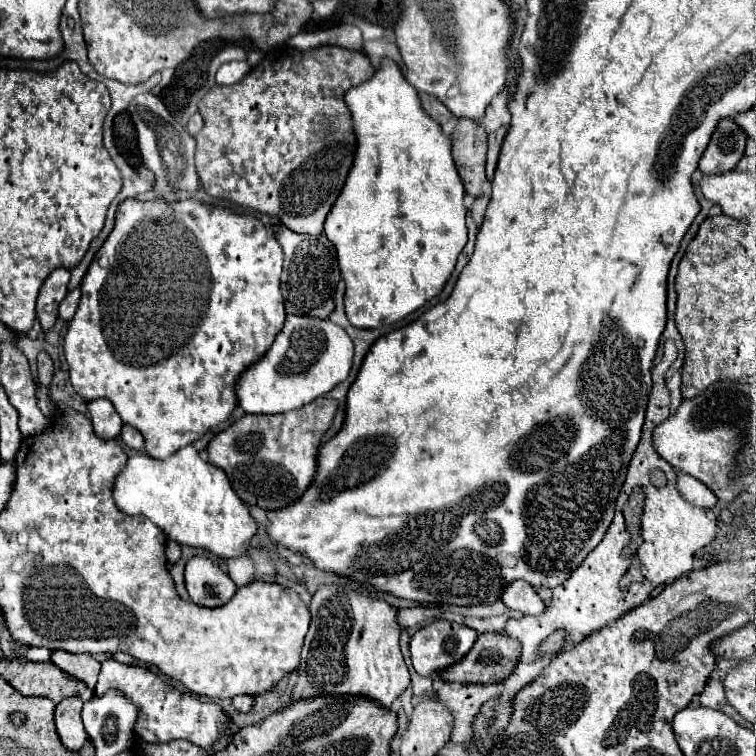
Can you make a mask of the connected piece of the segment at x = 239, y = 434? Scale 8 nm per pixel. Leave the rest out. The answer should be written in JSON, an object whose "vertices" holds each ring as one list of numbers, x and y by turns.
{"vertices":[[318,397,300,409,278,415,244,415,218,433,206,447,208,461,224,469,236,495,266,511,278,511,296,503,314,481,322,435,330,429,338,401]]}

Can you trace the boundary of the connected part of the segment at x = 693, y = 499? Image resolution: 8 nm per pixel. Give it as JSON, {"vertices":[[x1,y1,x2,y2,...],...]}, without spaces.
{"vertices":[[678,473,678,489,680,489,680,495,690,503,690,505,696,505,696,507,708,507,712,509,716,505,716,497,714,493,704,485,700,483,698,479,686,475,686,473]]}

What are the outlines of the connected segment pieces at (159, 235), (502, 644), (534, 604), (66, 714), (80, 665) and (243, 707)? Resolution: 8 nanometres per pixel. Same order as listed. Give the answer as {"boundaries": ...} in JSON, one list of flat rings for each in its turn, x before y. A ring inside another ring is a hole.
{"boundaries":[[[126,199,120,203,116,211,114,231,108,235,100,253,108,255,110,267,102,269,96,259,90,263,80,283,82,297,80,297,78,309,72,321,68,323,68,331,64,337,64,355,70,367,70,383,84,401,108,399,118,411,122,423,142,433,144,443,146,443,146,453,154,459,166,459,178,449,194,443,208,429,224,423,232,415,238,403,236,387,234,387,236,379,240,377,242,371,246,371,250,365,254,365,258,359,266,355,276,335,282,331,284,321,286,321,284,299,280,293,280,273,282,273,282,259,284,259,282,247,276,241,272,227,264,225,260,219,248,213,234,213,230,209,224,209,218,205,206,205,196,199,182,199,182,201,172,201,172,203,164,199,154,199,154,201]],[[482,633,478,635,470,653,454,667,442,671,440,677,444,681,458,681,458,683,484,683,484,685,496,683,506,679,516,669,518,657,520,657,520,643,516,643,516,639,510,639,506,633]],[[516,579,502,589,500,601,508,609,514,609,514,611,520,611,526,615,540,615,544,611,544,603,536,595,534,587,522,579]],[[76,695,64,697,56,705,56,729,58,729,58,735,60,735,62,743,72,751,78,751,84,745,84,741,88,739,88,735,86,735,86,731,82,727,80,711,82,711,82,699,78,699]],[[54,649,52,659,54,665,58,665,64,673,84,681,88,687,94,687,98,681,98,671,100,671,100,661,96,661,88,653,68,653]],[[238,695,238,697,232,699,232,705,234,705,234,709,238,713,248,713,250,707,252,707,252,703,254,703,254,699,248,697,248,695]]]}

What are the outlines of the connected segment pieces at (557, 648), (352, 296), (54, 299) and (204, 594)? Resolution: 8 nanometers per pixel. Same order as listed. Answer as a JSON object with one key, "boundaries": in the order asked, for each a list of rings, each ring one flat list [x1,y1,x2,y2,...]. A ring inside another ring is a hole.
{"boundaries":[[[556,629,550,637,546,637,544,641,542,641,542,645,540,645,540,655,558,655,564,647,564,639,566,639,566,635,564,635,564,631,560,631,560,629]],[[382,59,380,67,374,71,374,75,368,81,364,81,362,85,356,85,356,87,346,91,344,101,346,101,350,113,352,113,354,135,356,135,356,153,354,153,354,165,350,167,348,177,346,177,344,189,338,195,338,199,336,199,328,219,326,219,324,233,336,247,338,265,340,265,340,271,342,271,342,279,346,283,344,305,346,305,346,315,348,315,350,323,354,327,360,327,360,329,374,329,374,327,390,325,390,323,396,323,396,321,404,319,406,315,410,315,412,311,416,311,418,307,422,307,426,301,430,301,432,297,436,297,442,291,444,283,452,275,452,269,456,265,456,259,458,259,460,251,466,245,466,221,464,221,466,207,464,207,464,201,462,201,464,199,464,185,462,185,462,181,458,177,458,171,456,171,456,165,452,161,452,141,450,141,450,137,442,131,442,127,434,119,430,119,430,115,426,115,426,111,420,103,418,91,406,81,400,67,392,59]],[[58,267,48,275,48,279,44,281,44,287,40,289,36,311,44,331,48,331,56,321,58,305,68,293,68,281,70,281,70,271,64,267]],[[206,557,188,559,184,579,192,603,200,607,222,607,236,593,234,581]]]}

